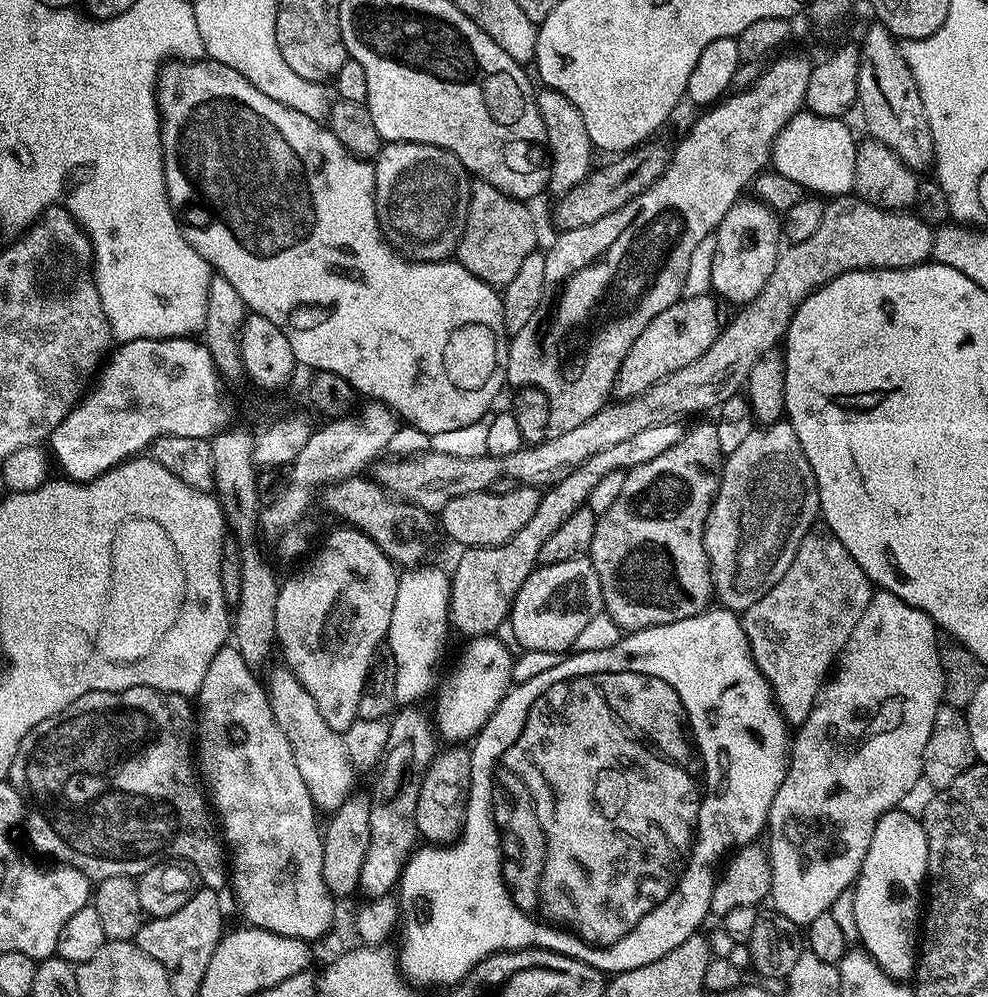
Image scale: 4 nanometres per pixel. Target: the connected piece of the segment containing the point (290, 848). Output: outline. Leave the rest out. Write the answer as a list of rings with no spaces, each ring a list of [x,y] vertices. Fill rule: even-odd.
[[[225,646],[222,650],[218,650],[218,654],[214,654],[214,662],[210,662],[210,670],[206,670],[206,678],[202,682],[198,693],[201,708],[201,712],[200,708],[198,712],[198,768],[206,781],[210,800],[214,805],[219,827],[222,829],[223,843],[230,853],[230,888],[236,891],[236,900],[240,903],[240,912],[248,919],[245,921],[254,928],[261,928],[267,932],[282,934],[283,936],[293,936],[305,942],[313,942],[312,940],[327,934],[328,927],[332,924],[332,903],[334,903],[334,897],[326,886],[322,872],[324,842],[321,825],[316,825],[318,809],[310,798],[310,790],[306,790],[306,782],[302,782],[302,774],[298,774],[298,766],[294,763],[292,744],[286,738],[286,734],[282,734],[282,730],[270,710],[265,685],[262,683],[261,677],[259,680],[252,672],[255,672],[253,665],[247,664],[240,651],[234,646]]]

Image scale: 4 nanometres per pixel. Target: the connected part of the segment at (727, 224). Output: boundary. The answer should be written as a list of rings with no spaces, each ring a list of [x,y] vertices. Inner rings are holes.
[[[741,199],[722,218],[714,233],[717,249],[713,256],[711,291],[721,301],[745,306],[755,299],[774,274],[776,258],[782,251],[782,224],[777,213],[755,199]]]

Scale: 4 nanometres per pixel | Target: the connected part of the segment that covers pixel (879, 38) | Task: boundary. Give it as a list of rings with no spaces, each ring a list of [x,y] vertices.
[[[878,22],[869,23],[864,32],[864,41],[859,41],[860,69],[858,70],[858,109],[864,115],[864,124],[868,127],[867,135],[873,140],[880,140],[906,166],[921,170],[933,163],[936,151],[934,138],[930,134],[930,122],[922,106],[922,94],[914,74],[906,62],[901,45],[896,37],[891,36]]]

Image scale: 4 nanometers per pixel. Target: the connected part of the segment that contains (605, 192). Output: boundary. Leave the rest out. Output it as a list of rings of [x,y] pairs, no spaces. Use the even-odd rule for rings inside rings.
[[[658,141],[646,142],[639,148],[633,148],[631,152],[611,159],[614,161],[590,172],[583,183],[565,191],[564,198],[556,208],[557,229],[567,230],[590,226],[590,222],[598,222],[598,218],[606,218],[606,215],[621,209],[638,194],[644,193],[658,178],[663,176],[671,164],[671,147],[668,148],[664,143]]]

